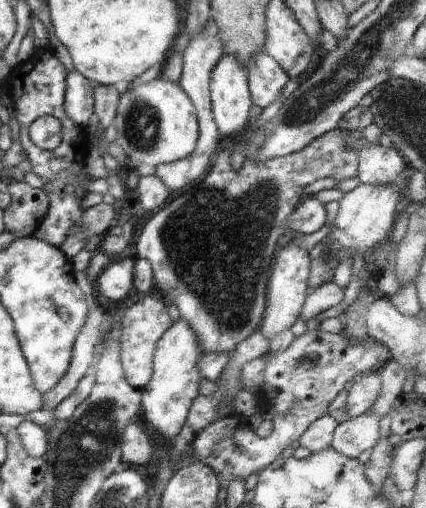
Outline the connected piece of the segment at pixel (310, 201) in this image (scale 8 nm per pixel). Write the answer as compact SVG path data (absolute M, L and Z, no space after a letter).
M305 196L286 221L286 229L301 235L319 231L327 222L324 205L315 196Z

